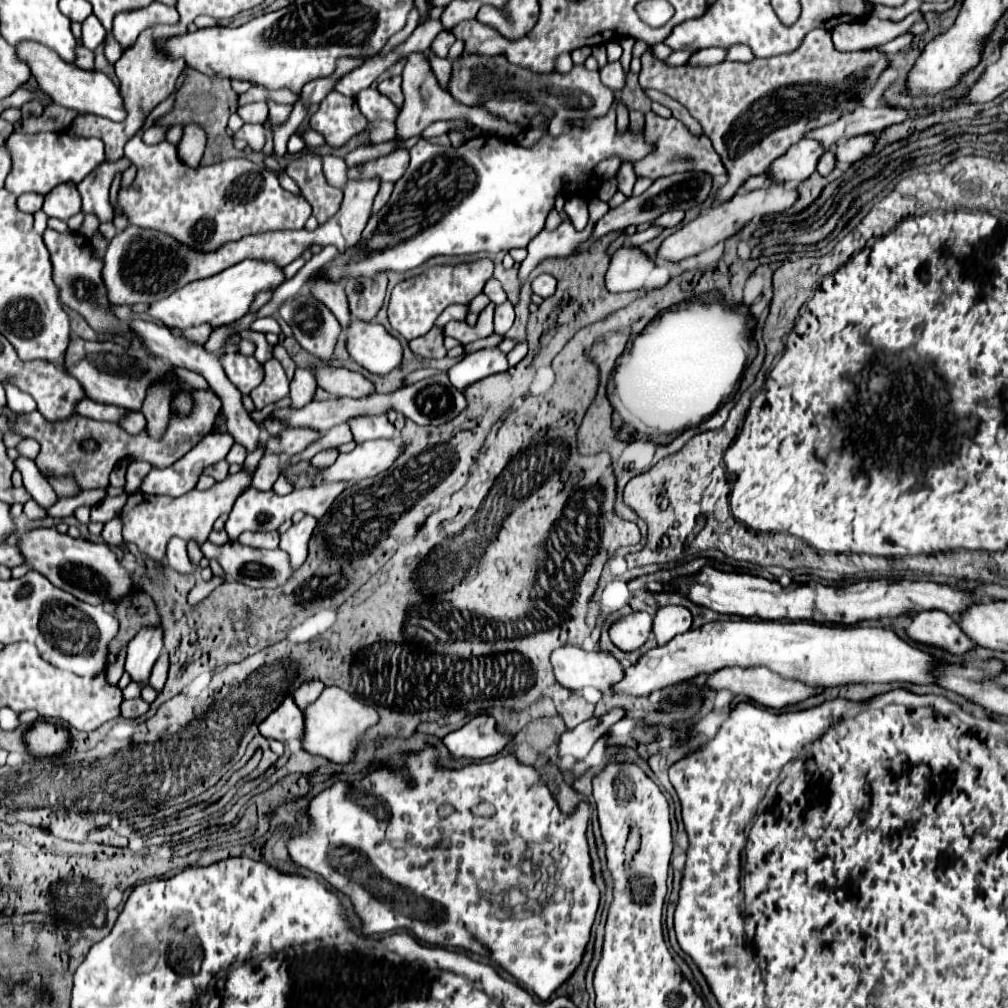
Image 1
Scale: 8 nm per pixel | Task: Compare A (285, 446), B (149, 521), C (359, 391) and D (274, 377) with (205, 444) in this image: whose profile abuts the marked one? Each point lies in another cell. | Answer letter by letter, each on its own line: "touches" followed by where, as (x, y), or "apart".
A: apart
B: touches (166, 494)
C: apart
D: apart

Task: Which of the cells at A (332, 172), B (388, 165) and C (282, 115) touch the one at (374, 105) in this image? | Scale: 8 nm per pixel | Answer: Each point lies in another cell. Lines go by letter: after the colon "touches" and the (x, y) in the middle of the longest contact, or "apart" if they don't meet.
A: apart
B: apart
C: apart

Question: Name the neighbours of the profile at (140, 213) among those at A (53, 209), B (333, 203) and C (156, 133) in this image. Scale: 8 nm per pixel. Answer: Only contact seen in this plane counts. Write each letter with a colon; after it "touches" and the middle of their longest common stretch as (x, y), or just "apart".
A: apart
B: touches (308, 204)
C: touches (148, 143)

